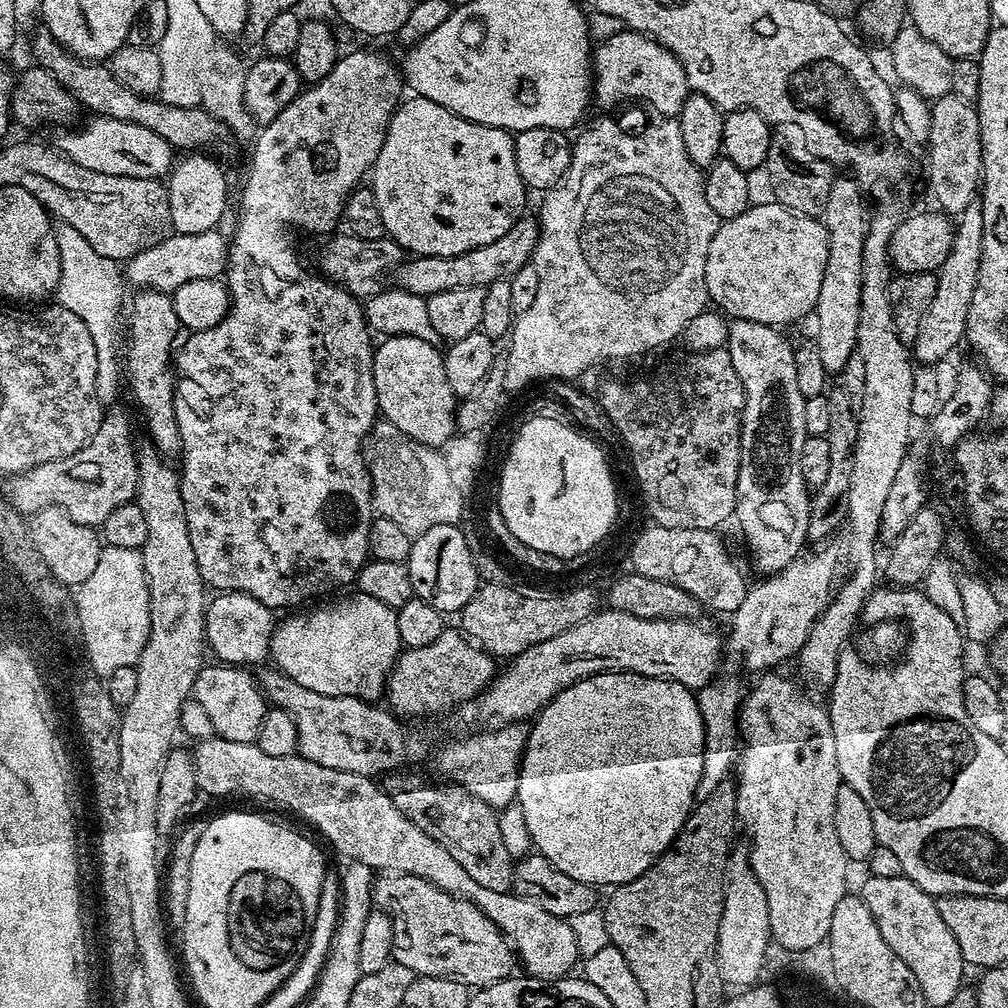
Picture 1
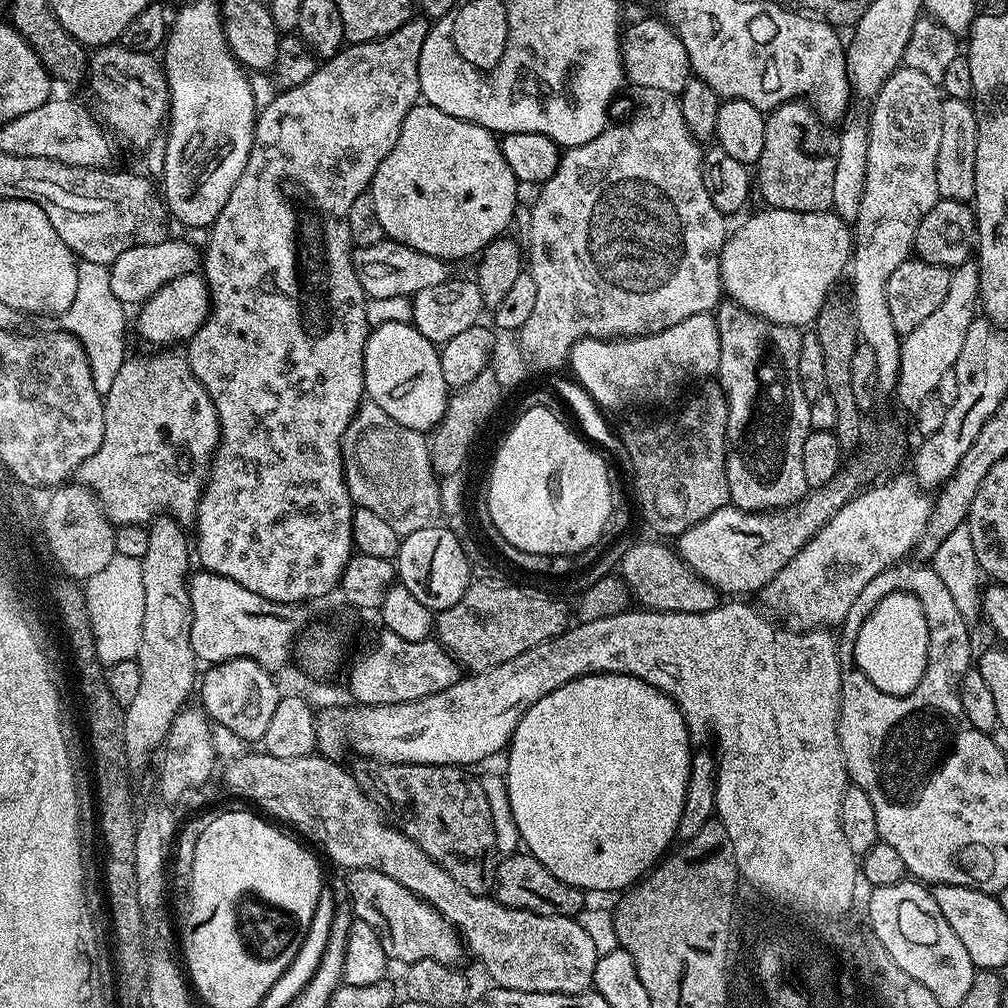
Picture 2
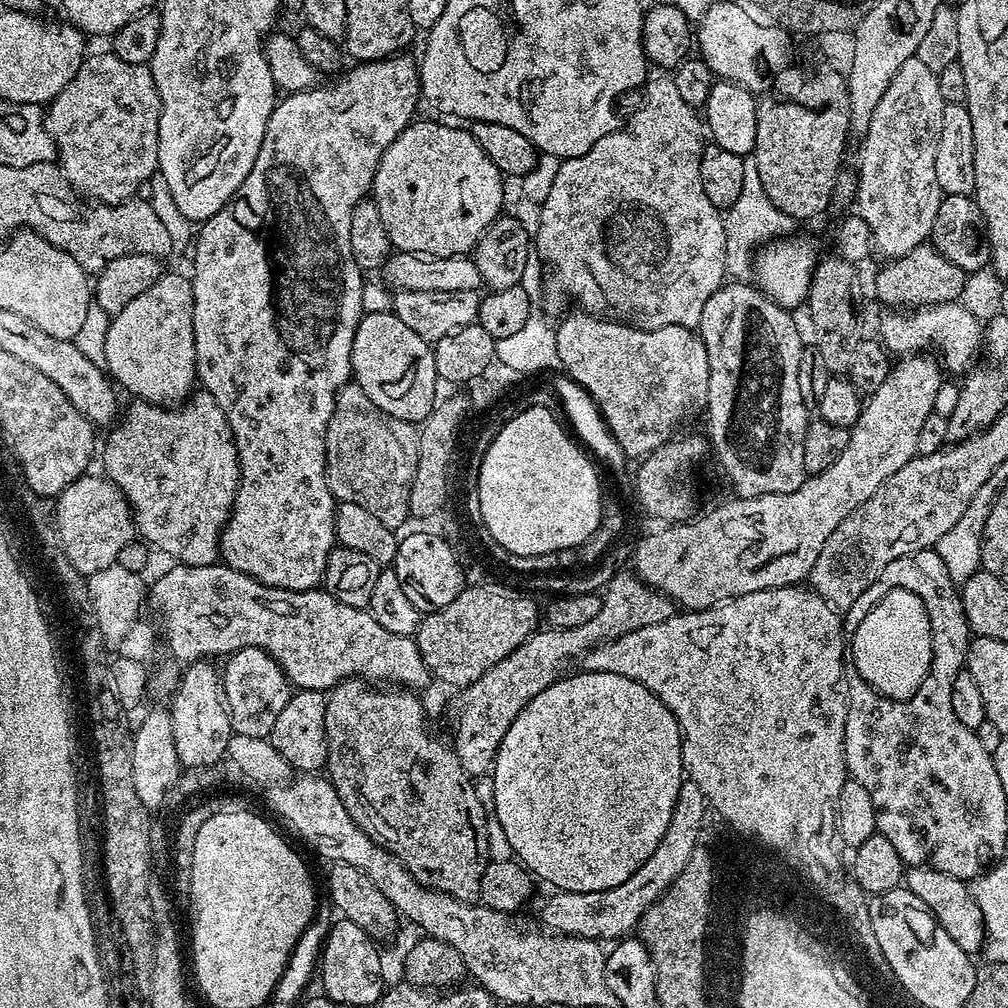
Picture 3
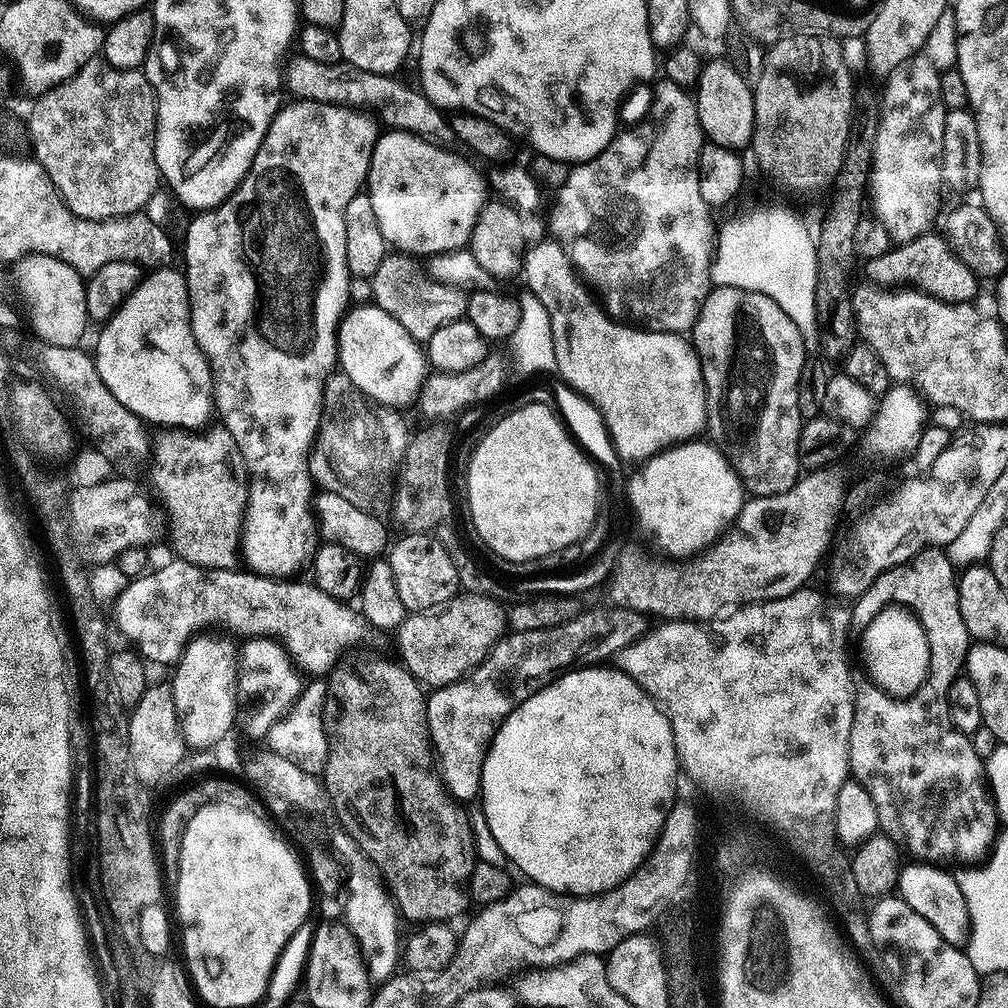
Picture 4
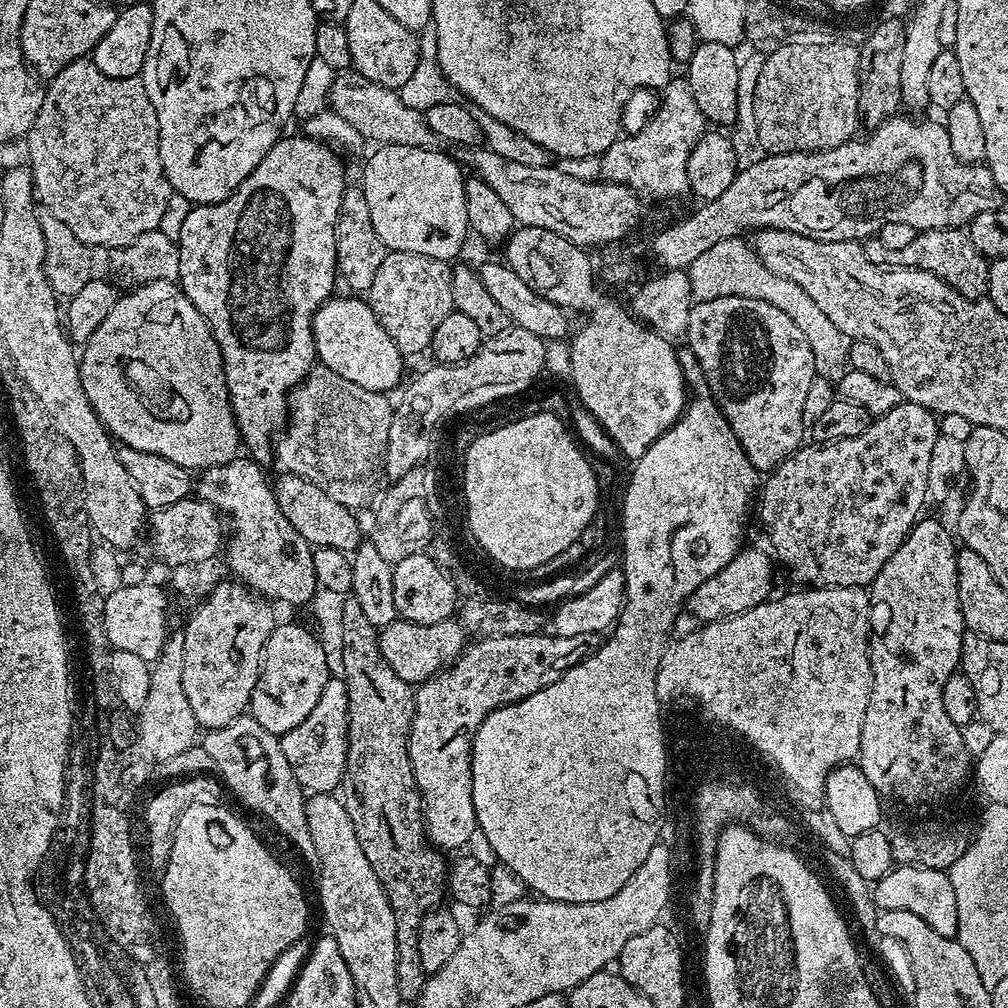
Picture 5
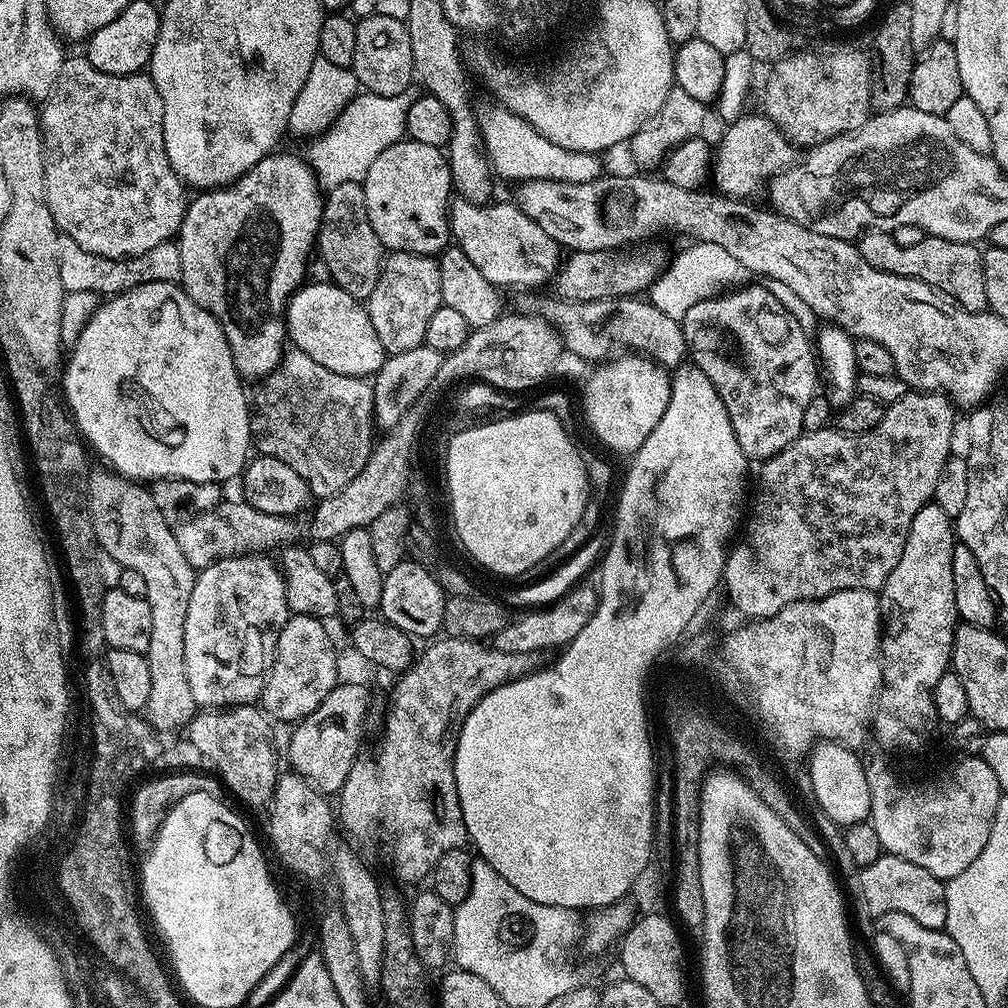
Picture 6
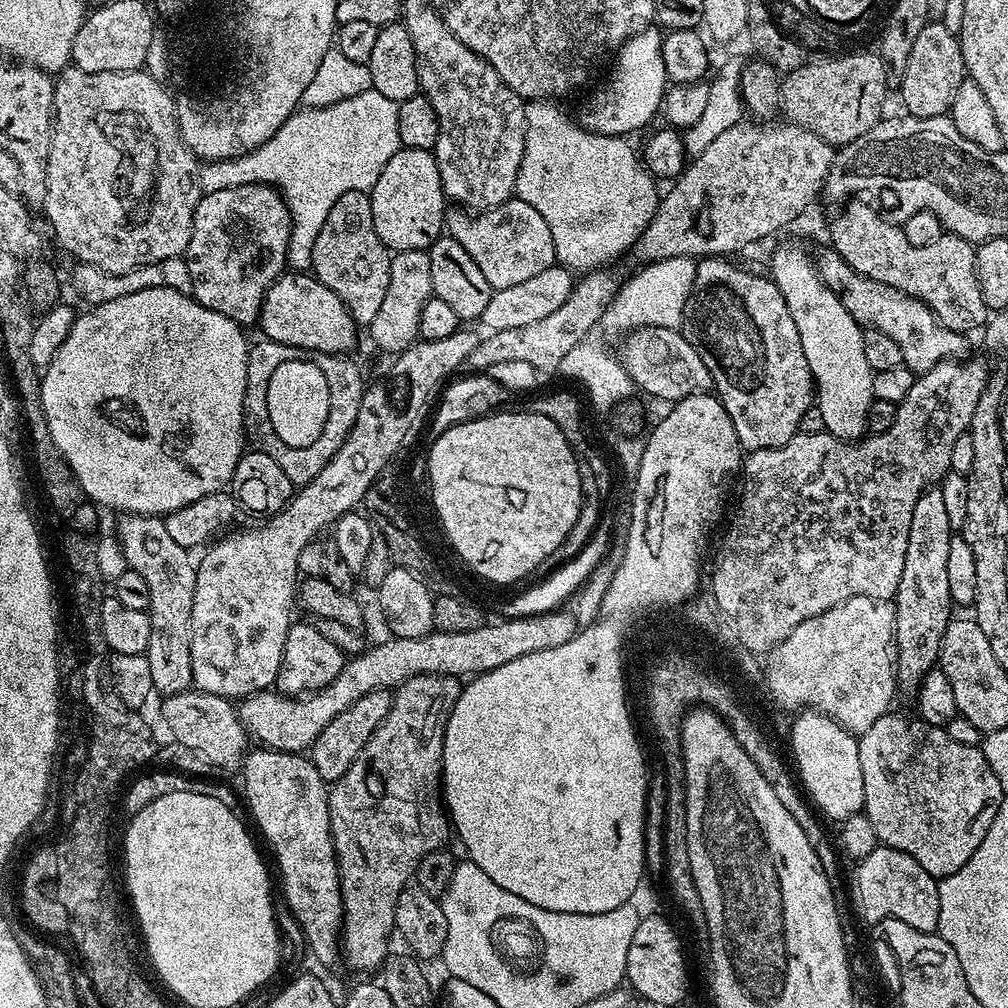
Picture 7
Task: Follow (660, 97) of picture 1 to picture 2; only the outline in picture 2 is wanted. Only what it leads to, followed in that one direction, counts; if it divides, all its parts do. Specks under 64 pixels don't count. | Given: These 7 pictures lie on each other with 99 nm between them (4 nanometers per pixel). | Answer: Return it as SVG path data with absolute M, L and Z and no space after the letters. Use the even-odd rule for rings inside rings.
M645 16L642 22L623 29L620 38L620 53L624 59L624 78L636 90L649 88L662 90L666 94L679 97L692 76L690 58L686 54L686 46L682 46L682 38L671 28L663 18Z

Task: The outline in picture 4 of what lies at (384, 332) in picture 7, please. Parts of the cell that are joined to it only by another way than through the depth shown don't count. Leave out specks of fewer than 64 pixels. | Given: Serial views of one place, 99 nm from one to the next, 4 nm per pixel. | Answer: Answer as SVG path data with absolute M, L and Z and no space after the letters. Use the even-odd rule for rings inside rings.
M399 250L385 256L382 266L374 270L371 278L372 297L377 308L386 310L406 334L413 336L417 342L427 342L430 334L446 322L465 319L468 311L468 298L463 288L452 284L443 284L432 275L417 257L407 255Z

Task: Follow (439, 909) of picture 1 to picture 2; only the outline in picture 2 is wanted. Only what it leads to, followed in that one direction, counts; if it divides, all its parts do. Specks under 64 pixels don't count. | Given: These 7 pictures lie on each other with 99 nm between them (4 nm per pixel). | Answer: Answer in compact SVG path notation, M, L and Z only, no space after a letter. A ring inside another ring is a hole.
M369 868L353 869L347 876L350 910L355 919L376 928L389 961L407 966L416 961L434 960L454 966L460 962L461 956L463 958L463 940L459 932L432 906L407 890L406 886L381 871Z

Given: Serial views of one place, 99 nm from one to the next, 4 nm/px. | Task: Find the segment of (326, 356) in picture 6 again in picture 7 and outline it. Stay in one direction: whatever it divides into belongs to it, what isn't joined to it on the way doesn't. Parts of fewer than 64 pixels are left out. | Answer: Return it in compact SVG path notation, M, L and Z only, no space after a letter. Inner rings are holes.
M288 270L270 286L260 312L258 328L269 340L305 348L311 352L325 352L331 356L348 354L356 344L358 325L348 308L334 290L322 286L322 282L311 274Z

